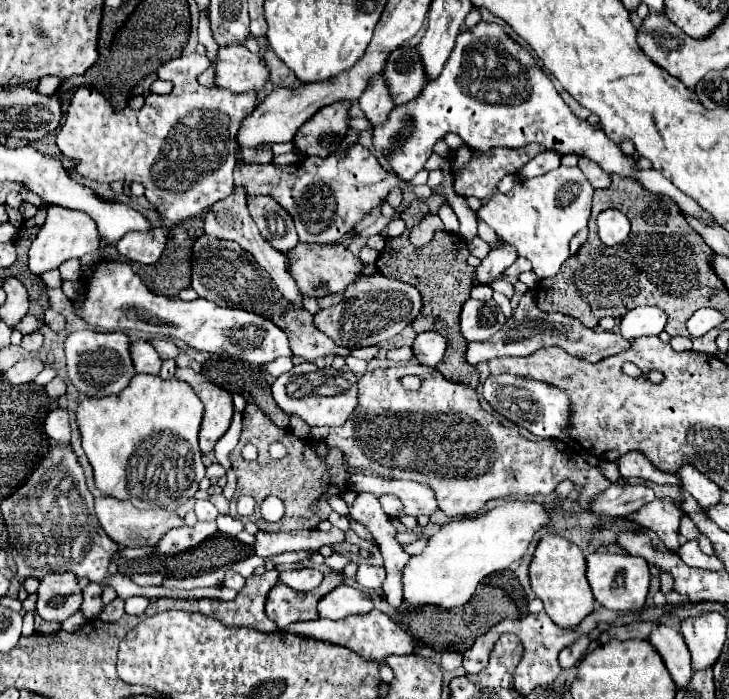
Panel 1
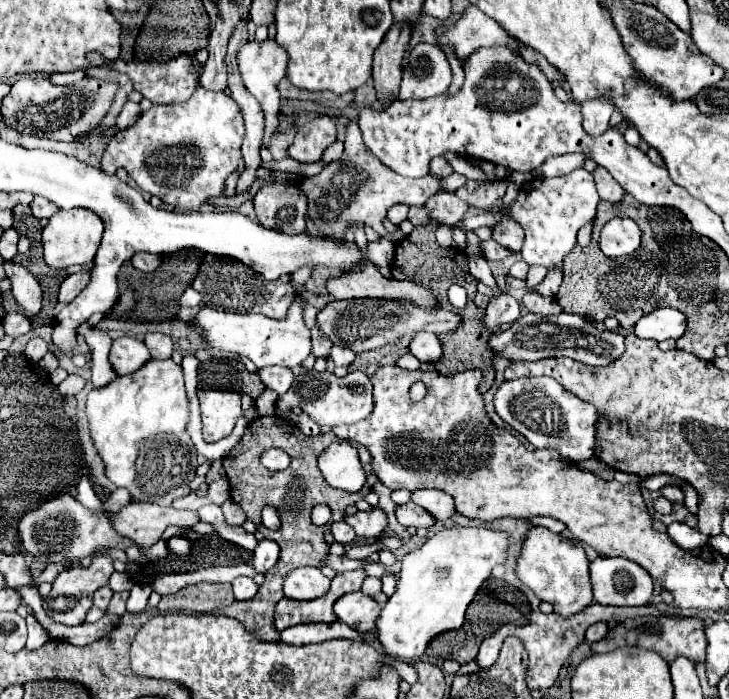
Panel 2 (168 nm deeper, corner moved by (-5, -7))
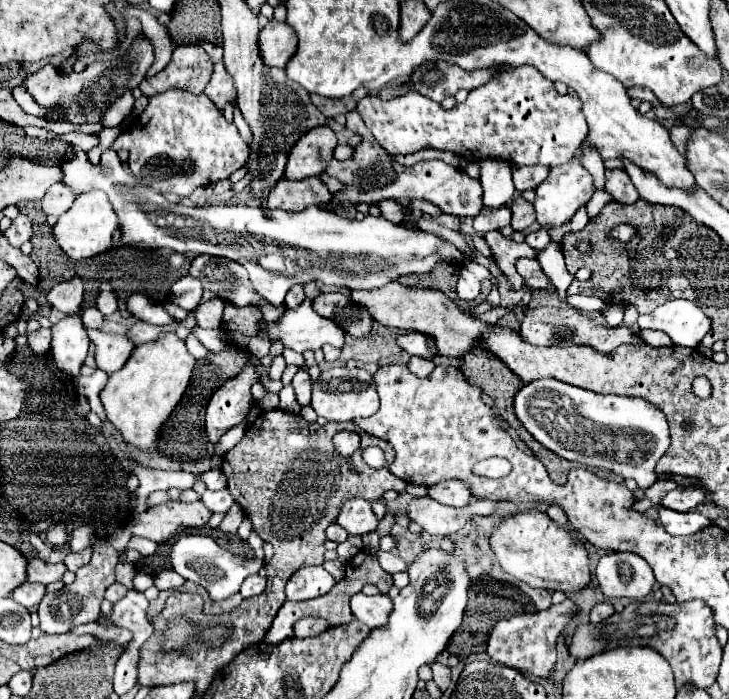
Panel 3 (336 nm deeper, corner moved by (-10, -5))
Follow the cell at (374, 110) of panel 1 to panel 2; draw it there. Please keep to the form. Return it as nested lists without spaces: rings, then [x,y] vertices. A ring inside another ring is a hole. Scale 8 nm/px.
[[[397,23],[373,55],[373,87],[379,101],[395,101],[399,97],[401,61],[409,39],[411,29],[405,23]]]

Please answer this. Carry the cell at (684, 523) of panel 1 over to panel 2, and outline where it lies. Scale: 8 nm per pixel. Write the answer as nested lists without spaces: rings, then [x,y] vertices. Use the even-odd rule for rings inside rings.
[[[689,484],[682,488],[685,493],[685,507],[687,511],[697,517],[697,511],[699,511],[699,503],[696,490]]]

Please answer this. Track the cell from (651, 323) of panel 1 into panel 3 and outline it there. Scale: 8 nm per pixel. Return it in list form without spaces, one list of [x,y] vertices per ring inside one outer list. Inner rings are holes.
[[[676,299],[656,307],[654,313],[640,315],[637,325],[642,329],[650,327],[664,331],[674,341],[674,345],[696,349],[702,337],[710,331],[712,321],[692,301]]]

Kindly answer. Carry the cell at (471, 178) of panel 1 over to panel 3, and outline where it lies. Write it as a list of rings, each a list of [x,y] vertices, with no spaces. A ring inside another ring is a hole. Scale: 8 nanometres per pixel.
[[[502,207],[502,209],[482,209],[480,215],[474,217],[474,229],[478,233],[486,233],[492,229],[502,229],[510,225],[510,209]]]

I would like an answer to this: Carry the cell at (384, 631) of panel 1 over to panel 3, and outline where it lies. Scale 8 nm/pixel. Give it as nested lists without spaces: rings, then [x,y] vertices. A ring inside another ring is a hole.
[[[306,617],[306,619],[300,619],[296,625],[294,625],[294,635],[296,637],[316,637],[320,635],[322,631],[326,631],[328,627],[332,627],[328,621],[324,619],[316,619],[316,617]]]

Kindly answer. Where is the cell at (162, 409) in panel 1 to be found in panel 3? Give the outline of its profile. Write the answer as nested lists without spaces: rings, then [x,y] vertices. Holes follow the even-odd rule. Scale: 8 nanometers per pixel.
[[[166,333],[154,343],[136,345],[126,365],[108,377],[106,387],[100,393],[108,419],[122,431],[128,445],[140,451],[156,451],[160,439],[160,427],[168,421],[174,407],[180,403],[196,359],[188,353],[182,339],[176,333]]]

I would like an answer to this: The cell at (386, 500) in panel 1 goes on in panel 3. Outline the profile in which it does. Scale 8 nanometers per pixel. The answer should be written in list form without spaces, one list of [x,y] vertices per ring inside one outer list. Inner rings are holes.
[[[428,495],[412,499],[408,505],[408,517],[416,521],[430,535],[440,535],[440,537],[460,531],[464,523],[470,519],[470,515],[472,515],[470,507],[464,509],[448,507],[430,499]]]

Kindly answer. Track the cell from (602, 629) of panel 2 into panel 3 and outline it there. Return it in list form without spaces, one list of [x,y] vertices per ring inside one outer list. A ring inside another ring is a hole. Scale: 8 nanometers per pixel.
[[[604,601],[604,603],[596,603],[590,611],[590,621],[602,621],[602,619],[608,619],[610,615],[614,613],[614,605],[610,601]]]

